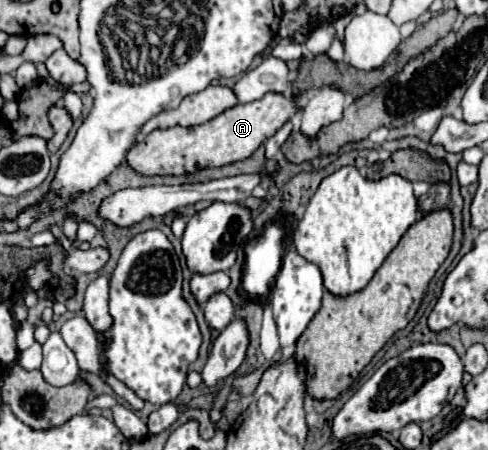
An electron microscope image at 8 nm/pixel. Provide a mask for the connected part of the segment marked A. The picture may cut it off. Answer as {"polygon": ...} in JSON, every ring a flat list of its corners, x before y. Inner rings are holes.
{"polygon":[[267,93,253,103,239,103,219,117,197,127,169,127,157,129,145,137,145,141,133,145,127,151,127,165,139,175,189,175,197,169,223,167,243,161,255,153,255,149,283,127,295,113,289,99,279,93]]}

